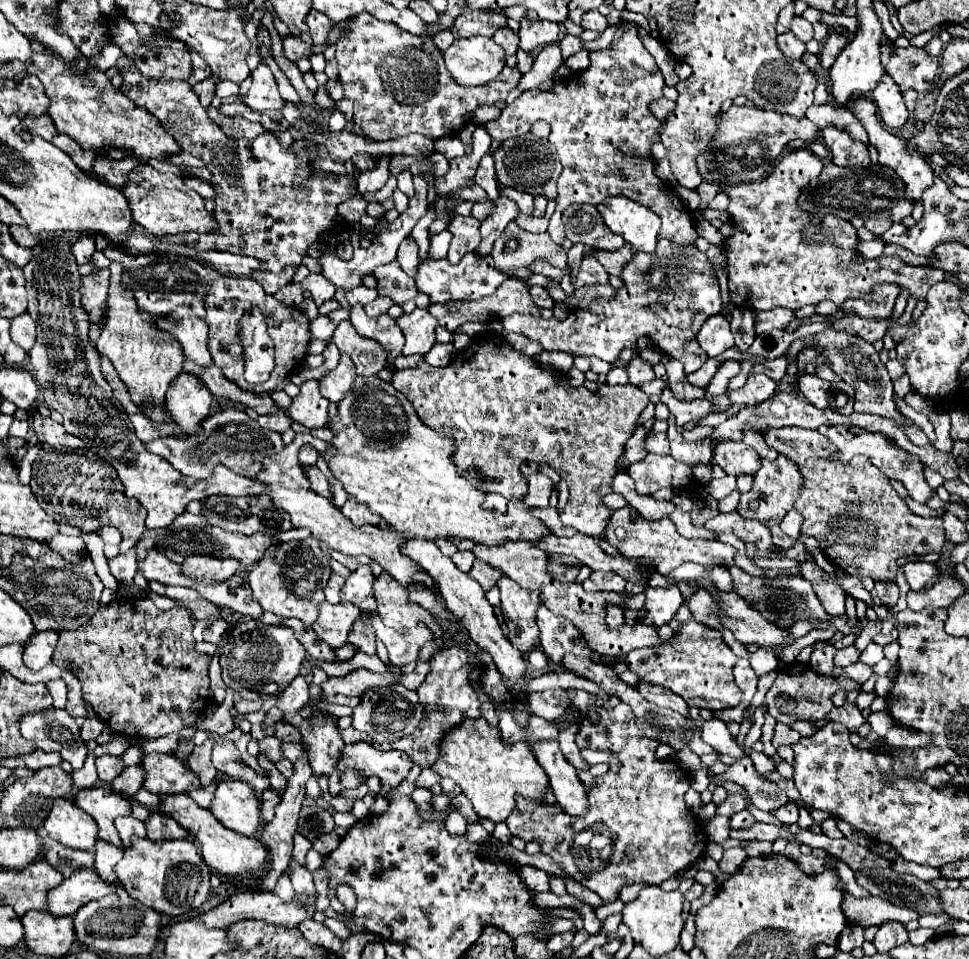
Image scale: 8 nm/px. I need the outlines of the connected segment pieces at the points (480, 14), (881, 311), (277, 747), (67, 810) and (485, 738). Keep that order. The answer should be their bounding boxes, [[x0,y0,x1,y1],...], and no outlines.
[[455,9,507,37],[843,283,899,317],[259,735,285,761],[43,799,97,851],[433,717,551,823]]

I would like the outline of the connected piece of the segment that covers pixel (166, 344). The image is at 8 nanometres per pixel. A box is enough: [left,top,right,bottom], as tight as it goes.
[97,263,183,423]

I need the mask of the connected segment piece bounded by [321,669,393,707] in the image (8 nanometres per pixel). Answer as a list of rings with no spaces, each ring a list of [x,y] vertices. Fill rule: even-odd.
[[[355,669],[345,677],[329,677],[321,685],[321,699],[325,699],[327,703],[355,707],[367,687],[379,687],[385,683],[393,683],[393,677],[367,669]]]

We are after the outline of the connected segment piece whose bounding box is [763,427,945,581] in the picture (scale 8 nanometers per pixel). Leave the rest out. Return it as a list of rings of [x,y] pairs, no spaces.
[[[781,427],[781,429],[767,429],[763,433],[765,441],[769,447],[779,451],[781,455],[789,457],[801,471],[805,483],[801,489],[799,499],[795,501],[795,509],[803,515],[803,525],[801,533],[811,535],[819,541],[823,553],[837,565],[841,567],[847,575],[863,577],[869,575],[875,581],[893,581],[897,573],[897,559],[901,557],[921,557],[927,553],[941,551],[945,545],[945,531],[941,519],[923,519],[915,515],[905,501],[897,495],[897,491],[891,485],[891,479],[879,471],[867,455],[857,455],[847,465],[841,463],[825,463],[821,455],[825,451],[833,451],[825,439],[817,431],[811,429],[801,429],[801,427]]]

